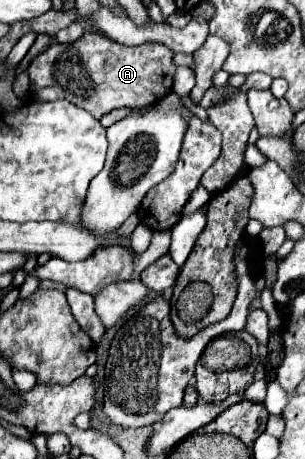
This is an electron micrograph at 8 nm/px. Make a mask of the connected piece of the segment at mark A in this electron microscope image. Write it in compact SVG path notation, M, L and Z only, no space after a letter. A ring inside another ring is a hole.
M87 23L83 39L65 45L53 43L47 51L37 55L29 63L29 77L35 99L67 99L99 119L119 107L143 109L161 101L173 87L175 69L177 65L169 47L159 43L137 47L119 45L99 35L99 31ZM89 79L93 85L89 85Z

